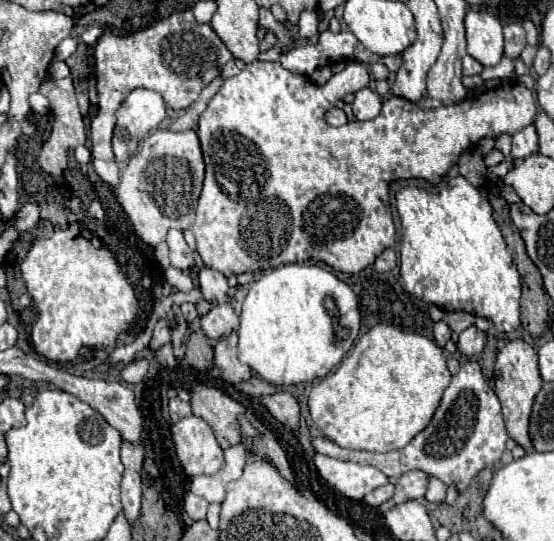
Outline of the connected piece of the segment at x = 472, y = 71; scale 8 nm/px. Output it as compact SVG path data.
M465 55L463 57L463 75L479 75L483 71L483 65L473 59L471 55Z

